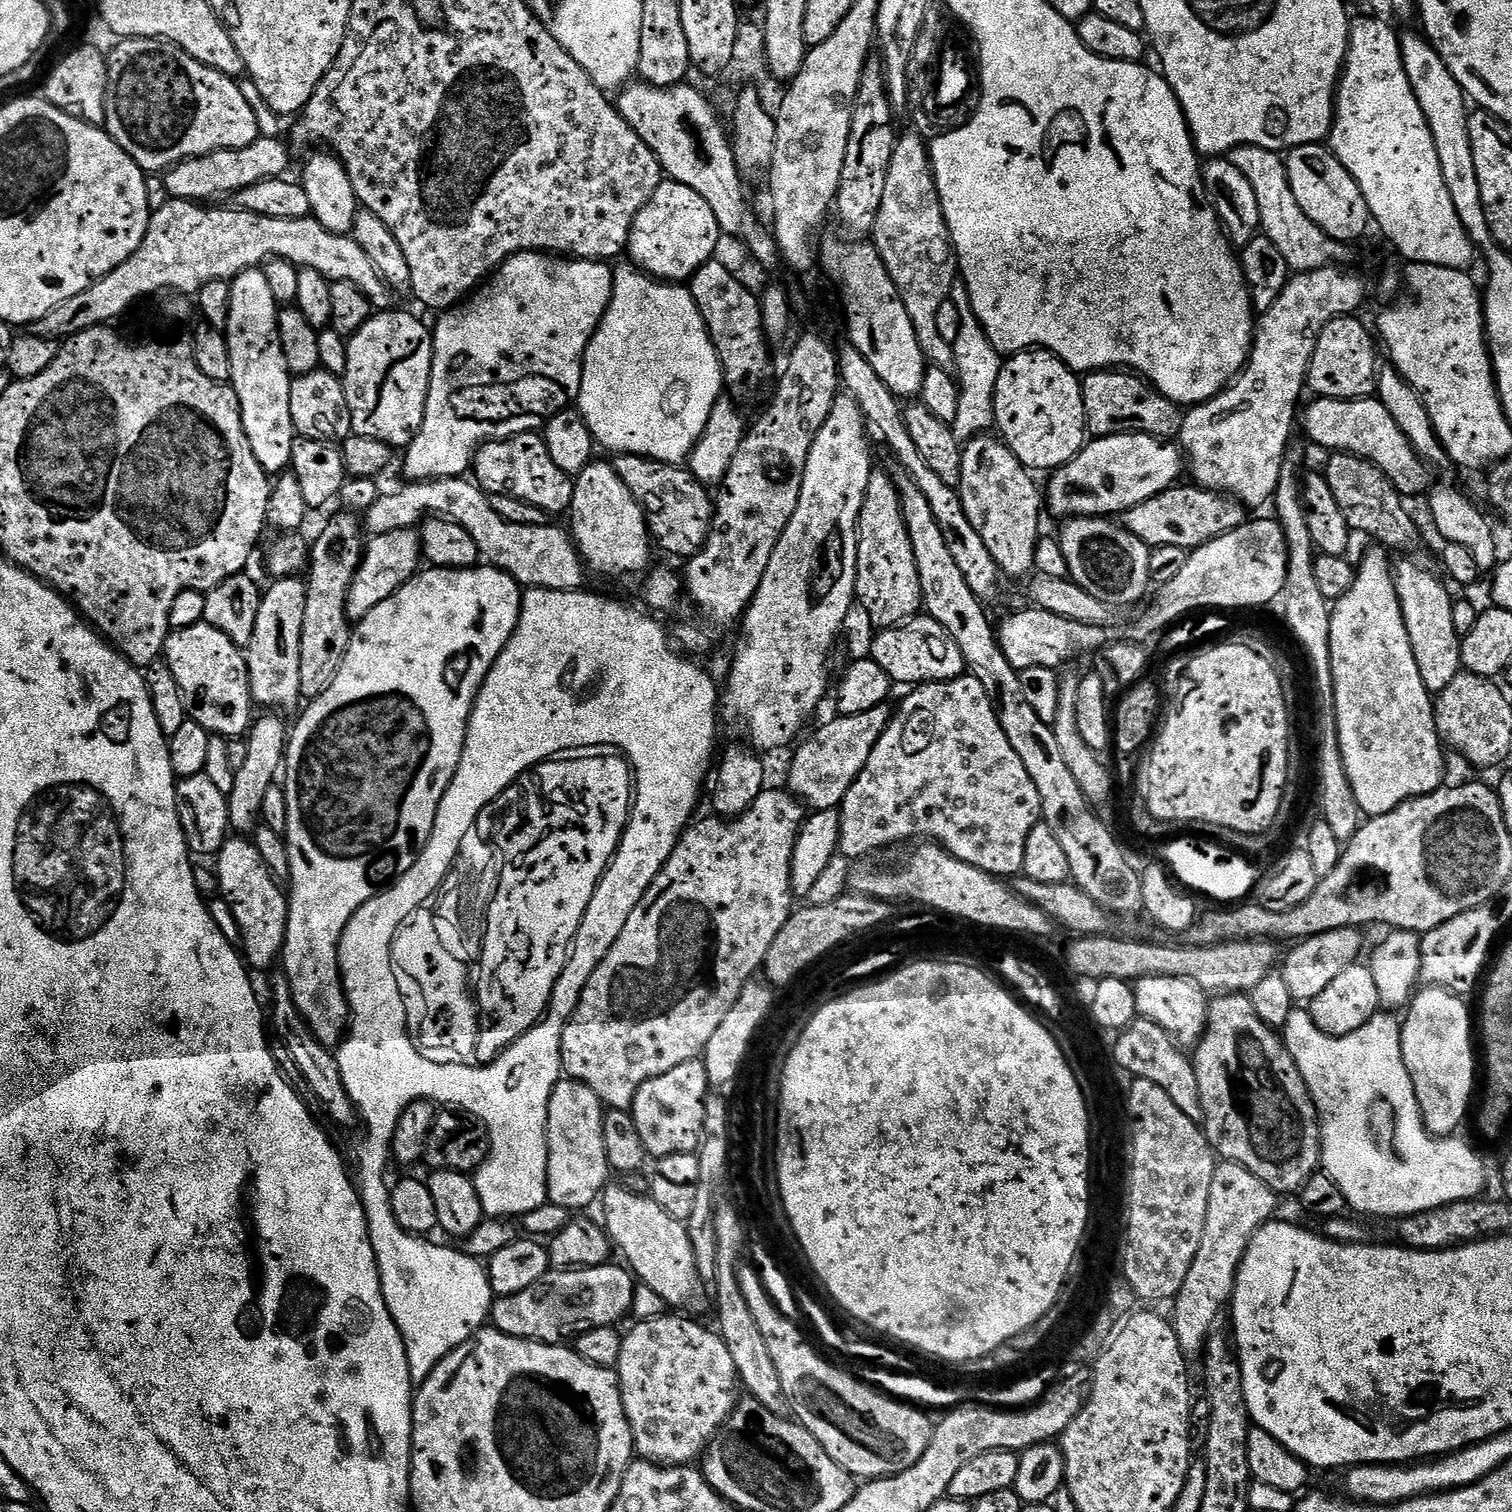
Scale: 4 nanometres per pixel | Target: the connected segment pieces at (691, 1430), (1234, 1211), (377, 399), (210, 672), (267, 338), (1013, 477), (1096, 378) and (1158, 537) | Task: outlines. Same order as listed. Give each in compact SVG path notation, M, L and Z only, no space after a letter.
M672 1314L676 1316L656 1316L653 1320L644 1320L641 1324L636 1324L633 1326L629 1332L625 1331L623 1333L624 1341L622 1342L622 1354L618 1358L618 1362L615 1366L616 1377L620 1380L620 1393L622 1394L622 1406L626 1410L626 1418L630 1422L630 1430L632 1431L632 1443L634 1445L634 1452L637 1457L646 1459L646 1460L655 1460L657 1464L663 1464L665 1466L671 1466L673 1464L683 1464L685 1466L691 1465L693 1462L699 1461L701 1457L703 1457L711 1439L716 1435L717 1432L720 1431L721 1428L724 1427L728 1422L728 1417L732 1415L737 1403L738 1403L738 1395L736 1396L736 1388L738 1392L738 1377L736 1375L736 1367L734 1366L734 1358L730 1358L730 1350L726 1350L726 1342L723 1338L720 1337L719 1331L713 1330L712 1332L708 1328L703 1328L700 1324L695 1324L692 1320L683 1320L680 1317L680 1314Z
M1227 1162L1217 1163L1214 1182L1210 1182L1210 1202L1206 1206L1206 1230L1202 1230L1202 1243L1198 1245L1198 1254L1194 1254L1194 1266L1190 1266L1190 1274L1186 1274L1186 1282L1174 1301L1176 1309L1170 1312L1180 1349L1184 1351L1185 1357L1199 1357L1203 1353L1208 1336L1217 1327L1216 1319L1219 1318L1220 1311L1223 1308L1225 1311L1229 1307L1232 1292L1236 1288L1236 1275L1250 1242L1256 1231L1275 1217L1277 1205L1278 1193L1270 1186L1266 1186L1266 1182L1254 1178L1254 1174L1246 1170L1246 1166Z
M377 311L364 323L362 330L358 330L348 340L348 357L342 379L346 402L350 406L353 433L366 438L378 438L391 444L393 449L404 450L418 434L426 410L428 383L432 373L432 332L429 325L427 328L418 317L396 311Z
M203 622L189 628L177 628L169 631L164 642L162 659L170 666L178 687L182 689L182 698L186 702L188 719L198 722L210 734L225 738L240 738L247 733L254 720L254 701L248 677L248 658L245 649L239 648L222 630Z
M251 268L238 274L231 280L230 322L226 329L230 346L231 385L238 394L238 402L242 410L242 426L246 430L246 438L250 438L250 446L254 450L254 458L269 474L280 474L292 463L292 442L297 439L296 427L290 418L290 386L293 375L288 372L286 358L282 354L282 342L278 338L278 314L273 292L266 282L266 274L260 268Z
M992 434L975 436L963 445L960 501L997 569L1003 575L1027 577L1036 567L1036 545L1042 535L1042 488L1032 481L1033 473L1018 462L1003 439L988 435Z
M1097 370L1087 373L1080 385L1084 422L1093 437L1141 432L1165 442L1177 439L1184 425L1185 409L1167 400L1143 376L1131 370Z
M1199 486L1180 487L1167 488L1162 494L1123 513L1123 527L1137 536L1143 544L1147 544L1149 549L1158 546L1182 546L1191 550L1201 548L1206 542L1246 523L1246 508L1240 501Z

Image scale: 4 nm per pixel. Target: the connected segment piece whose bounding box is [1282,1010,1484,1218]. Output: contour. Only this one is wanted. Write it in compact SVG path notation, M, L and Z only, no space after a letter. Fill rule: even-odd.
M1294 1010L1290 1018L1286 1018L1286 1026L1282 1029L1282 1039L1284 1045L1290 1050L1306 1086L1310 1090L1312 1100L1316 1103L1316 1110L1320 1113L1320 1158L1323 1171L1328 1173L1328 1177L1340 1187L1340 1192L1344 1195L1344 1203L1349 1209L1356 1212L1365 1212L1368 1216L1392 1216L1399 1218L1402 1216L1413 1216L1419 1212L1429 1212L1435 1208L1441 1208L1448 1204L1454 1204L1459 1200L1474 1200L1481 1195L1484 1188L1484 1164L1480 1161L1480 1156L1464 1140L1457 1138L1433 1138L1428 1129L1424 1127L1424 1119L1420 1113L1420 1103L1414 1094L1414 1082L1410 1082L1410 1074L1406 1070L1406 1062L1402 1058L1402 1046L1400 1045L1401 1021L1395 1015L1387 1011L1379 1011L1366 1026L1354 1030L1354 1034L1345 1036L1328 1036L1318 1026L1314 1026L1312 1015L1307 1010ZM1360 1128L1365 1128L1368 1140L1356 1140L1360 1136ZM1400 1149L1400 1160L1388 1160L1392 1154Z

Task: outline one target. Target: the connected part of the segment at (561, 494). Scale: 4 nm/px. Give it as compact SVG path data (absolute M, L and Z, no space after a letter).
M527 432L521 436L511 436L509 440L486 443L476 451L476 459L471 461L470 468L476 471L475 483L489 494L518 498L549 514L567 513L571 509L573 477L554 466L554 458L550 458L550 450L546 450L543 435Z

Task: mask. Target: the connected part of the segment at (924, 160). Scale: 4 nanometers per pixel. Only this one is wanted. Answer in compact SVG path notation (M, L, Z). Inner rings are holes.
M908 132L897 139L894 146L894 158L890 158L890 174L886 174L886 191L882 193L882 206L878 206L876 225L870 233L871 243L876 245L878 254L890 274L906 314L910 314L910 323L914 325L914 334L924 359L931 367L941 368L951 373L956 367L954 350L950 342L944 341L938 334L938 310L942 302L950 299L952 287L958 278L958 261L956 248L952 245L952 235L944 217L944 211L938 198L938 186L932 169L929 145L916 132Z

